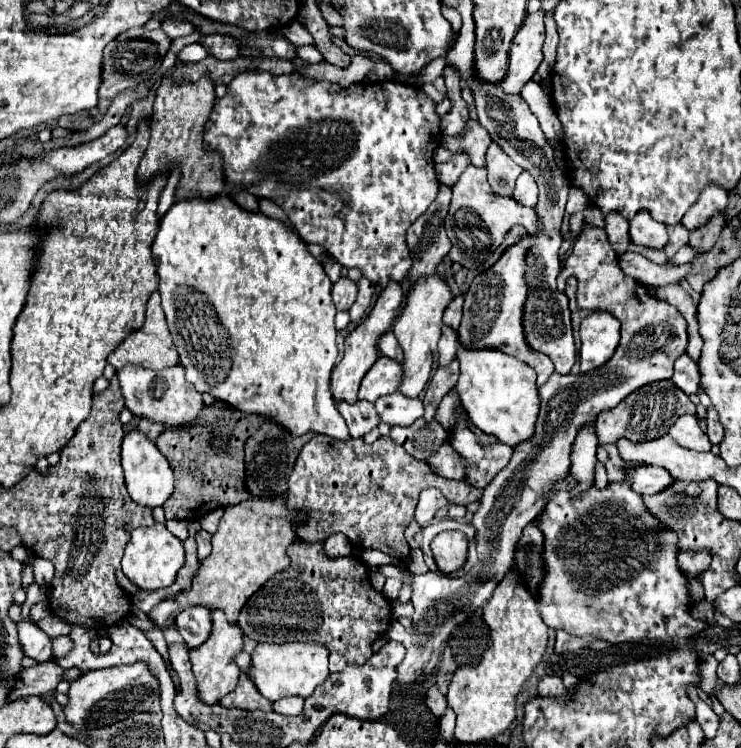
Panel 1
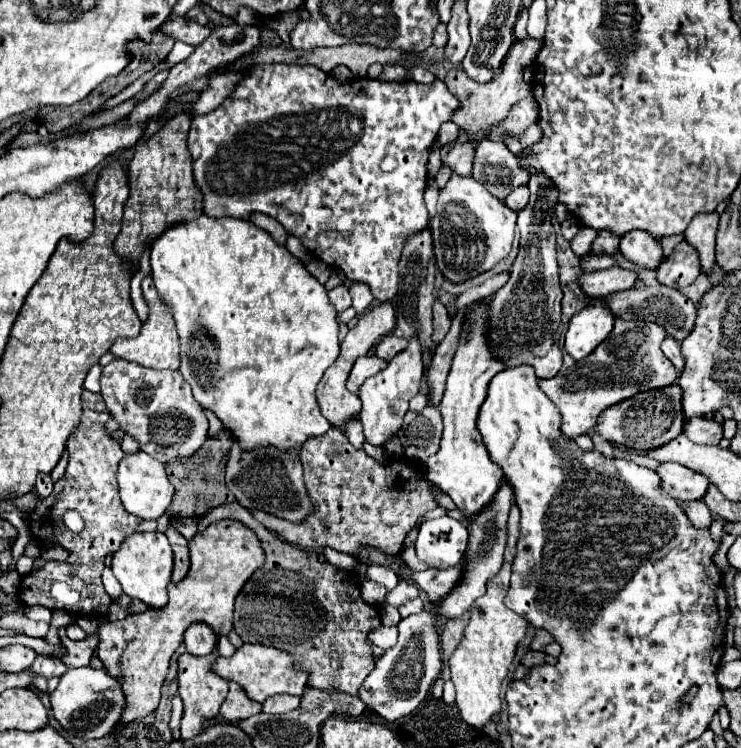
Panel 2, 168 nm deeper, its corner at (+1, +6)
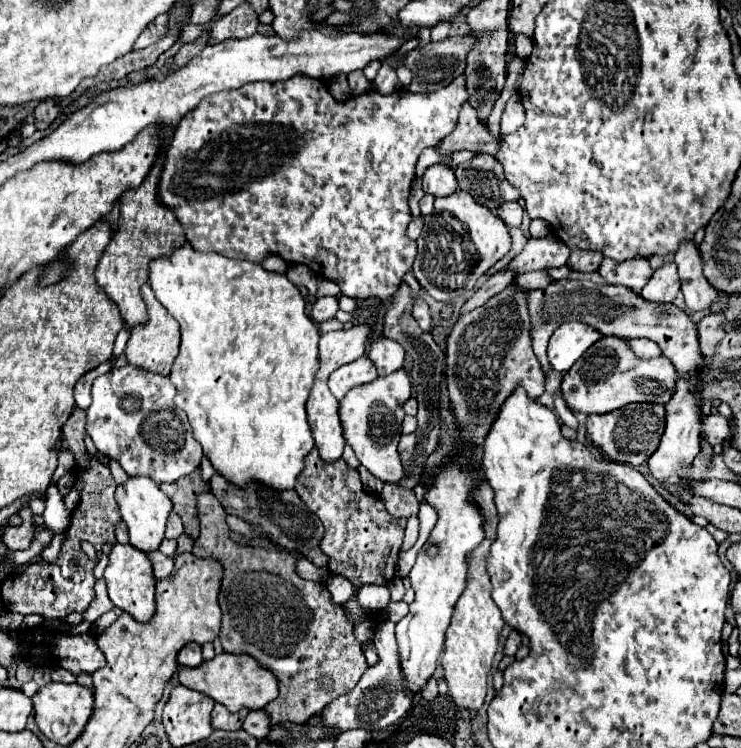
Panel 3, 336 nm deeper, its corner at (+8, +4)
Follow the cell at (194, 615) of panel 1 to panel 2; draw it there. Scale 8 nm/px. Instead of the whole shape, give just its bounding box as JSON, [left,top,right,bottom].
[185,623,217,655]

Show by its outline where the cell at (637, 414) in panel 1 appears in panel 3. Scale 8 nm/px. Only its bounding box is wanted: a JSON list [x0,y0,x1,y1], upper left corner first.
[586,403,666,467]

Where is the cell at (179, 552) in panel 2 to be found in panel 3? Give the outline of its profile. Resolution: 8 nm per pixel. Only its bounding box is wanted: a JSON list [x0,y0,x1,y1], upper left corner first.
[146,551,174,579]

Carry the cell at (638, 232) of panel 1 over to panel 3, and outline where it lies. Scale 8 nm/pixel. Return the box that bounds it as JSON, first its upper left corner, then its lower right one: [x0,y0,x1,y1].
[598,257,652,293]

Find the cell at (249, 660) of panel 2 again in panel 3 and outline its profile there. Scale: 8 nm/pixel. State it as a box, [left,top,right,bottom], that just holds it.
[178,653,278,713]

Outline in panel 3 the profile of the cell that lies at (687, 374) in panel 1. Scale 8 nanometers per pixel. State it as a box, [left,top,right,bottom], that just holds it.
[628,339,662,359]

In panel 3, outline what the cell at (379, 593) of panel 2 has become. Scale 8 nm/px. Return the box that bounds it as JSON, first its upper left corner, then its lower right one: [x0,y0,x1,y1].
[358,585,390,611]

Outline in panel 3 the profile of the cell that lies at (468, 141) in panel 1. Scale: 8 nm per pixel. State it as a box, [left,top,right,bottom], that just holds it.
[422,165,456,197]

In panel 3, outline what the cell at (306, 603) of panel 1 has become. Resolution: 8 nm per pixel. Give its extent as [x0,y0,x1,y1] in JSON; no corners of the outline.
[192,493,368,725]

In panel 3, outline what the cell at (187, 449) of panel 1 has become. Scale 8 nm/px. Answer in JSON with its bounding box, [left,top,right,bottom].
[160,471,208,541]

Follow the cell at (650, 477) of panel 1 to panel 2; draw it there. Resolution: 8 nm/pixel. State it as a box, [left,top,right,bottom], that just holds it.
[657,463,707,503]

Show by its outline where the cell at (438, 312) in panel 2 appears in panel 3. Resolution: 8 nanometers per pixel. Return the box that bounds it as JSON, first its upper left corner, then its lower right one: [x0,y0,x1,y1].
[412,297,430,331]

